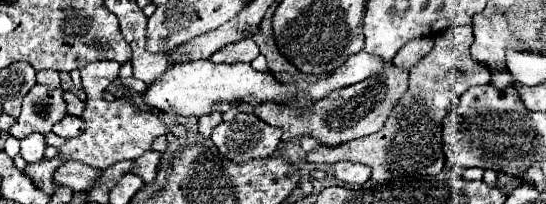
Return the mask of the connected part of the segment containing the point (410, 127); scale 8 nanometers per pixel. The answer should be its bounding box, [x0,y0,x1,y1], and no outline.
[308,26,490,182]

